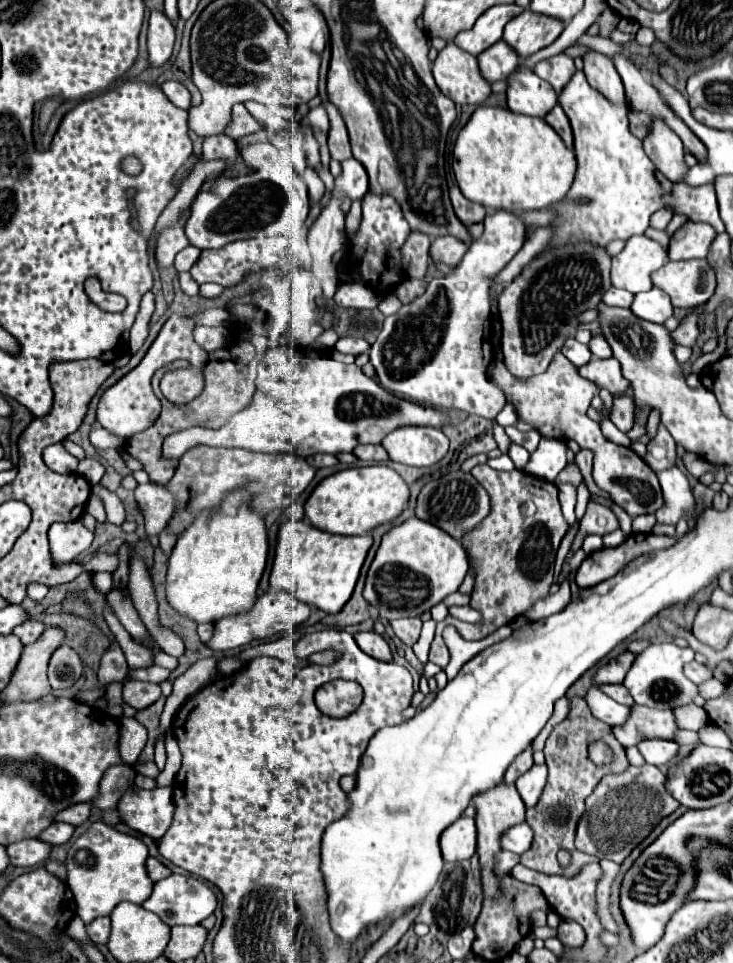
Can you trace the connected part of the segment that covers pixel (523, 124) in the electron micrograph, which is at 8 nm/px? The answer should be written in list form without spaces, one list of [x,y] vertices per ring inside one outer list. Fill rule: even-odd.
[[[478,107],[460,129],[452,169],[462,195],[470,201],[522,213],[562,201],[572,187],[576,159],[544,119],[518,115],[502,107]]]

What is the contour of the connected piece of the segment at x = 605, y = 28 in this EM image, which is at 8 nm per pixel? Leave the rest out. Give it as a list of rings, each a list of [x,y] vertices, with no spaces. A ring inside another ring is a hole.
[[[606,7],[606,11],[600,15],[600,19],[598,19],[598,23],[600,23],[600,35],[602,37],[608,37],[610,35],[610,31],[618,25],[618,21],[620,21],[620,17],[610,9],[610,7]]]

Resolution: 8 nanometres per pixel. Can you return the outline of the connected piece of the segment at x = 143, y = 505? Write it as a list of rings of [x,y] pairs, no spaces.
[[[158,483],[139,484],[134,491],[136,505],[140,507],[148,535],[160,533],[176,513],[176,499],[166,489],[166,485]]]

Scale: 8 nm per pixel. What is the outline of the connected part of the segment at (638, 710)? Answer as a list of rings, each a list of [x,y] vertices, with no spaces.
[[[644,705],[630,707],[628,719],[612,727],[614,737],[620,741],[622,747],[632,747],[644,739],[674,739],[676,723],[672,711],[650,709]]]

